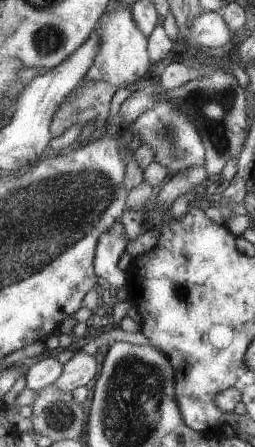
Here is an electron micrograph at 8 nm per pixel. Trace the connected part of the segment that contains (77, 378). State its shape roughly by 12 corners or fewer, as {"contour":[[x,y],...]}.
{"contour":[[83,351],[64,364],[56,389],[73,392],[94,374],[94,356]]}

